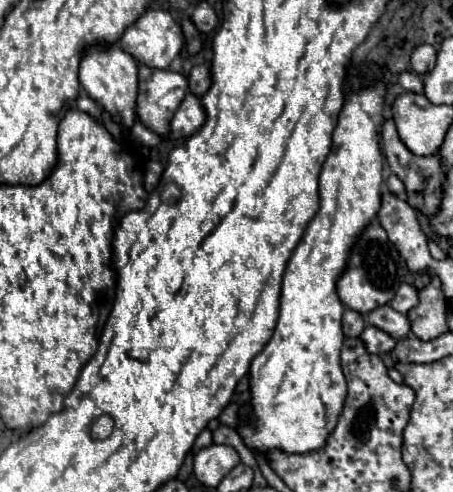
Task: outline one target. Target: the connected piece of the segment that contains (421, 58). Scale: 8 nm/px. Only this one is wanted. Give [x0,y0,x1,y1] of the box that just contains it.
[411,45,437,77]

